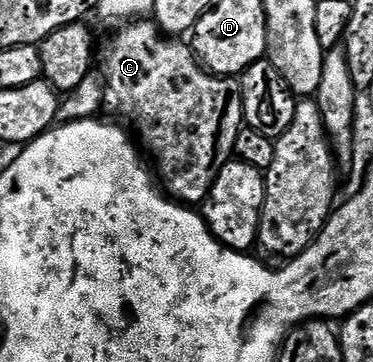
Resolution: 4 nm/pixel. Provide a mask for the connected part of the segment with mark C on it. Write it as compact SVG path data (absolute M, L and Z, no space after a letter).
M134 19L122 23L118 28L121 29L110 38L105 48L104 111L109 111L110 117L132 129L148 159L157 163L156 175L165 179L164 191L172 199L186 206L204 205L209 187L215 182L219 170L234 155L236 136L243 127L245 115L241 105L240 83L236 79L222 78L210 72L197 59L192 47L186 41L185 44L181 41L184 39L162 32L156 23L148 19Z

